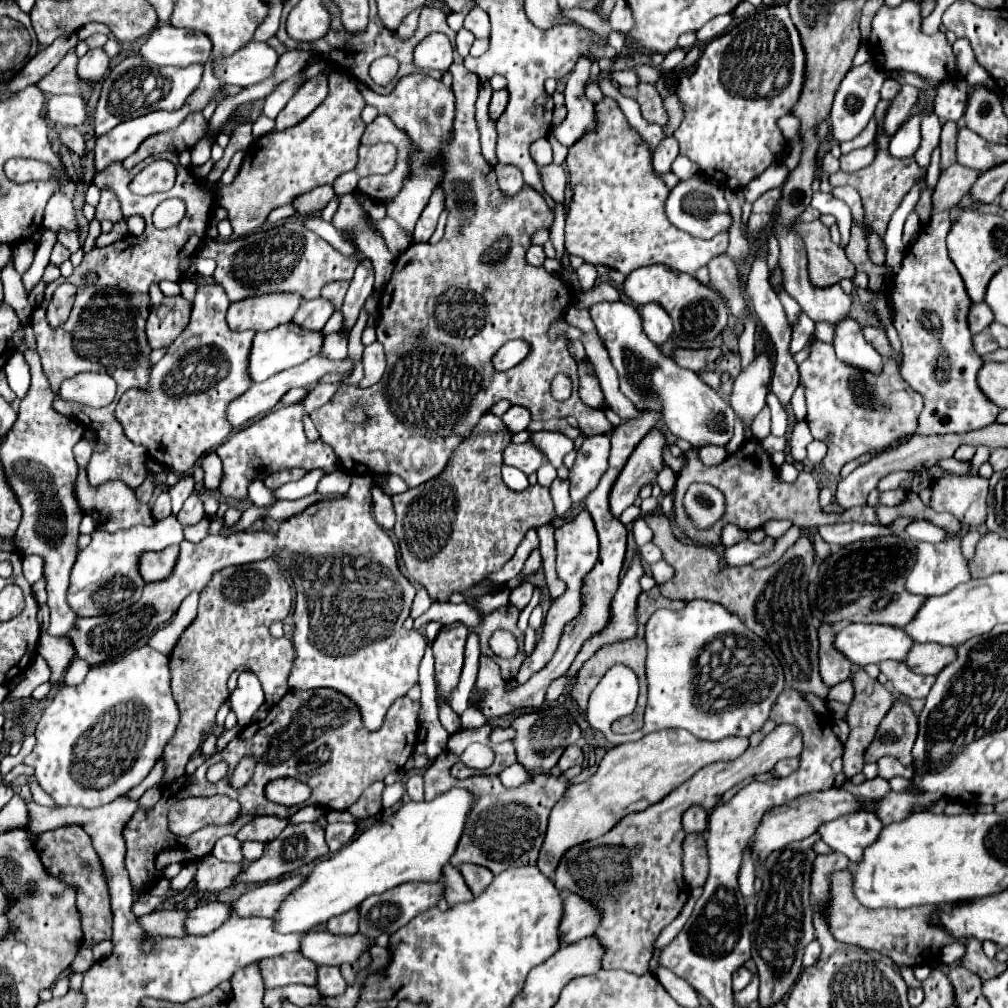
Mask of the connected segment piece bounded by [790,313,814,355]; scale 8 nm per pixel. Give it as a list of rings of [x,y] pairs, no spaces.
[[[804,313],[800,315],[798,323],[792,327],[792,341],[790,341],[790,353],[796,355],[808,341],[808,335],[814,333],[814,321],[808,319]]]

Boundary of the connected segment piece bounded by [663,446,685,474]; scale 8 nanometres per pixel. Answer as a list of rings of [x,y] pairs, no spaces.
[[[669,446],[664,449],[664,460],[674,470],[676,474],[680,473],[685,465],[683,456],[673,457],[670,453]]]

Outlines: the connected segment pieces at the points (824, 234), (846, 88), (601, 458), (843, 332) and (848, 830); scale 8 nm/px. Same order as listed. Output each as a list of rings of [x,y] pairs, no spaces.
[[[812,221],[812,223],[794,223],[794,231],[798,235],[802,235],[804,247],[806,247],[806,255],[808,255],[808,277],[812,281],[812,285],[816,287],[828,287],[828,285],[836,285],[842,279],[852,279],[854,277],[854,265],[846,259],[844,249],[834,245],[828,233],[828,227],[822,225],[820,221]]]
[[[868,61],[860,67],[852,67],[846,77],[842,79],[836,97],[834,97],[834,105],[830,111],[830,125],[832,125],[832,137],[836,141],[848,141],[854,139],[870,121],[870,117],[874,115],[876,103],[880,101],[880,87],[884,83],[884,71],[880,69],[880,65],[876,65],[874,61]]]
[[[592,435],[584,439],[576,463],[570,469],[570,495],[574,505],[584,501],[584,497],[592,489],[596,489],[600,477],[608,469],[608,453],[610,453],[608,435]]]
[[[846,317],[836,325],[836,339],[832,345],[838,359],[846,365],[854,365],[856,369],[864,369],[868,373],[882,373],[884,357],[866,343],[860,325],[852,317]]]
[[[862,811],[824,823],[818,833],[834,851],[844,853],[852,863],[856,863],[864,855],[864,849],[880,837],[882,829],[884,825],[876,813]]]

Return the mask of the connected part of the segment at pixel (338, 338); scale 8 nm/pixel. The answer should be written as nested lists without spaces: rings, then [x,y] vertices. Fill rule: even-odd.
[[[340,329],[336,333],[330,333],[328,339],[324,339],[324,347],[320,353],[324,353],[330,359],[344,359],[348,355],[348,341],[350,341],[350,331]]]

